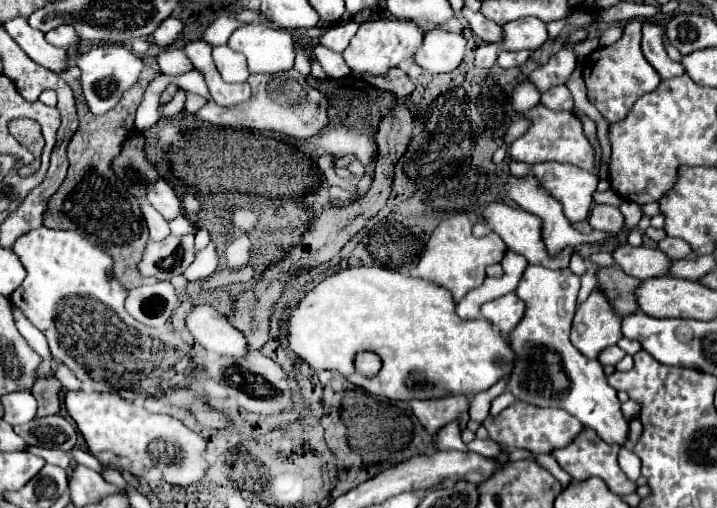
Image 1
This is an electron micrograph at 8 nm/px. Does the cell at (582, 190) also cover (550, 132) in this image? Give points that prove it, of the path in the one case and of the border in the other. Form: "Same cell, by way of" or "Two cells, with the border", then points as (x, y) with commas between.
Two cells, with the border (512, 161), (527, 162), (528, 164), (558, 161), (574, 164), (574, 166), (578, 166), (578, 168), (588, 172), (593, 171)

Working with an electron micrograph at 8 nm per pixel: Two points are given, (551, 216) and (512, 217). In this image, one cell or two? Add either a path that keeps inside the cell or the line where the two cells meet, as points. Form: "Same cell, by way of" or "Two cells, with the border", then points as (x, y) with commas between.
Two cells, with the border (519, 207), (541, 220), (542, 240), (544, 241), (547, 255), (551, 259), (559, 257), (568, 248), (573, 249)

